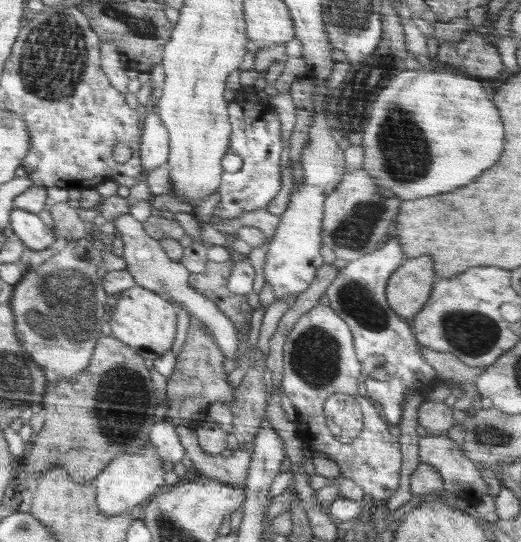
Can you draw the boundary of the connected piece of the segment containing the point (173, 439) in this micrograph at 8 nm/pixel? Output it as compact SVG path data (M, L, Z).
M169 418L153 425L149 442L155 446L162 461L176 463L182 461L185 454L184 447L181 445L178 433L175 429L176 424Z

